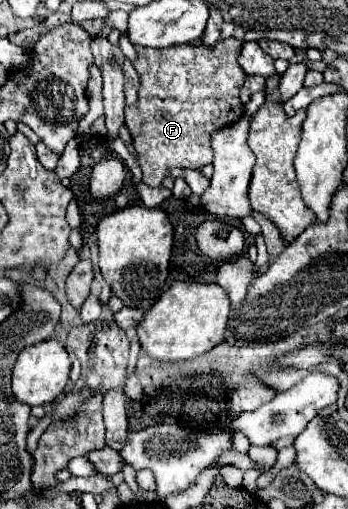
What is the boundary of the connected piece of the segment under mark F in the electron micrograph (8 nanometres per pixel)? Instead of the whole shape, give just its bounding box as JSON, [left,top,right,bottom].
[126,37,246,187]

